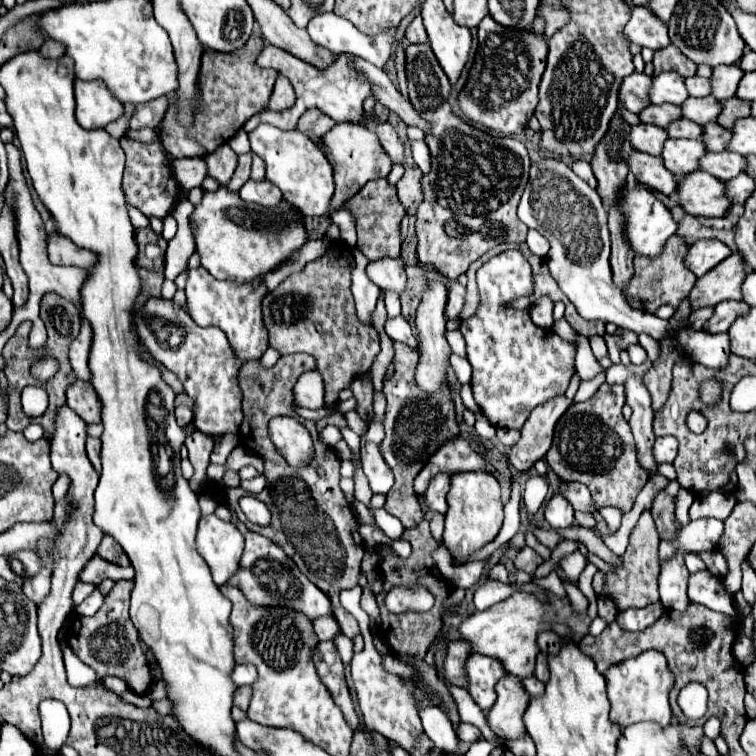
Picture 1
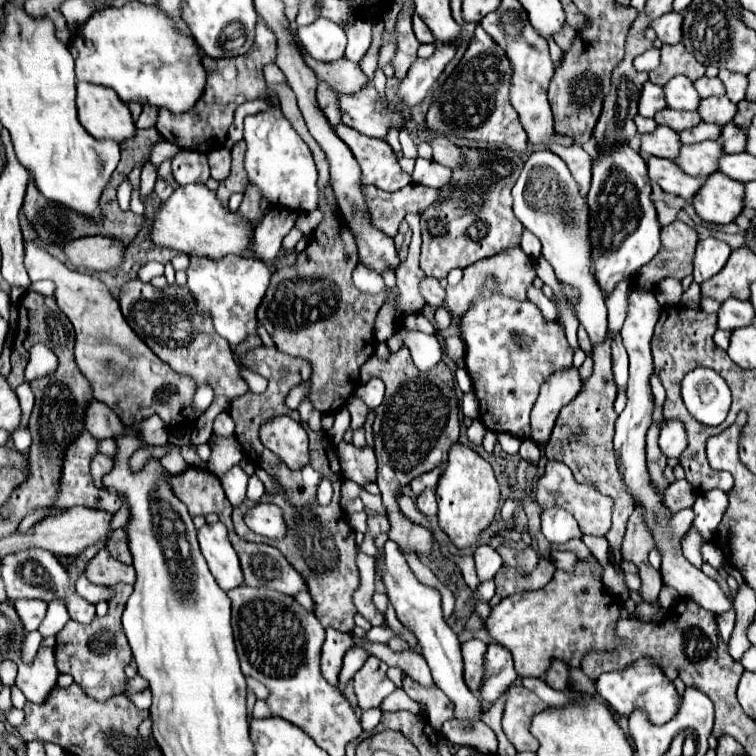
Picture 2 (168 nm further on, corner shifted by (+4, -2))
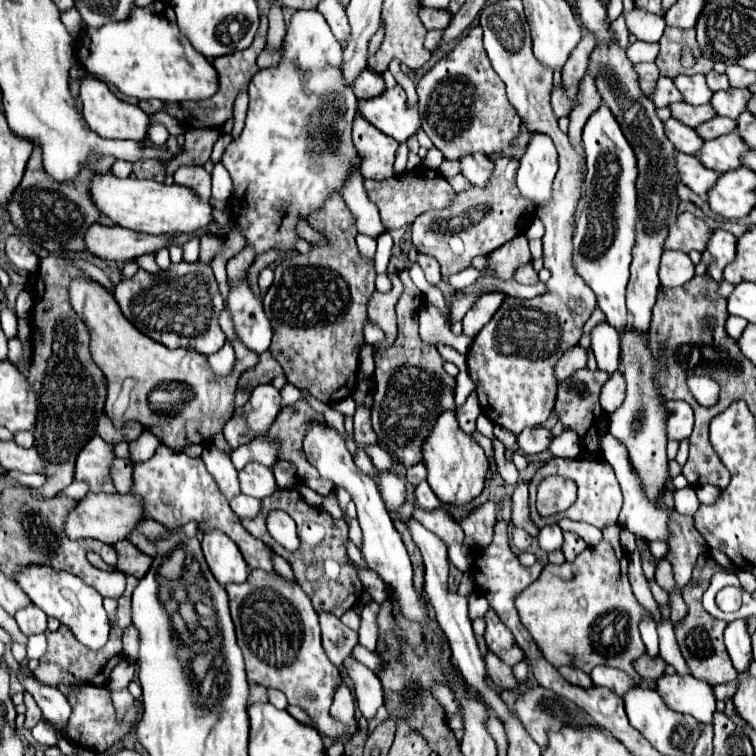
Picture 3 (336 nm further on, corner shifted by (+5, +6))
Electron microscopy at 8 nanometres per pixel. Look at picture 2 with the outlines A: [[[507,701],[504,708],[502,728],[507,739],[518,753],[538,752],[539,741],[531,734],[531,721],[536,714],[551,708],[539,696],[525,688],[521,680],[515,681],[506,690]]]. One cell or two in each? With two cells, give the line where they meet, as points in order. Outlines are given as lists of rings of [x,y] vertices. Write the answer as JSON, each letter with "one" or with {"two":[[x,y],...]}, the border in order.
{"A":"one"}

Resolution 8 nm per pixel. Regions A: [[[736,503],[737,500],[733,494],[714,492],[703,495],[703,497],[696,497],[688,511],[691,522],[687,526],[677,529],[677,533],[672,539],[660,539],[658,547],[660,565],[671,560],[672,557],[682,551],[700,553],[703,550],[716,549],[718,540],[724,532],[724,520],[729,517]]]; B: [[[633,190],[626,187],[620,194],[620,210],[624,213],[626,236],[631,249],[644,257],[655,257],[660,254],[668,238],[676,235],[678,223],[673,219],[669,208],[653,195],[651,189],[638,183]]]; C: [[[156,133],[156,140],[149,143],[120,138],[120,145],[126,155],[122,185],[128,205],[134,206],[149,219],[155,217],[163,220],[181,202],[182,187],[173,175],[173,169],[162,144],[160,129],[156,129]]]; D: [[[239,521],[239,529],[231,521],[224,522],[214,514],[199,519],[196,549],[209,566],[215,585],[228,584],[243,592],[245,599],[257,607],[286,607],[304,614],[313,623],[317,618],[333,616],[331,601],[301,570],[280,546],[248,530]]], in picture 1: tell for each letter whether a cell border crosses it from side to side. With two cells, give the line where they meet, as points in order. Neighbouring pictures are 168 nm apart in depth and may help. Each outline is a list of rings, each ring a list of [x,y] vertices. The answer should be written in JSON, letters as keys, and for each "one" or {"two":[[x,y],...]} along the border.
{"A":{"two":[[691,521],[700,517],[713,516],[723,521]]},"B":"one","C":"one","D":{"two":[[239,529],[243,537],[243,549],[238,565],[226,583]]}}

